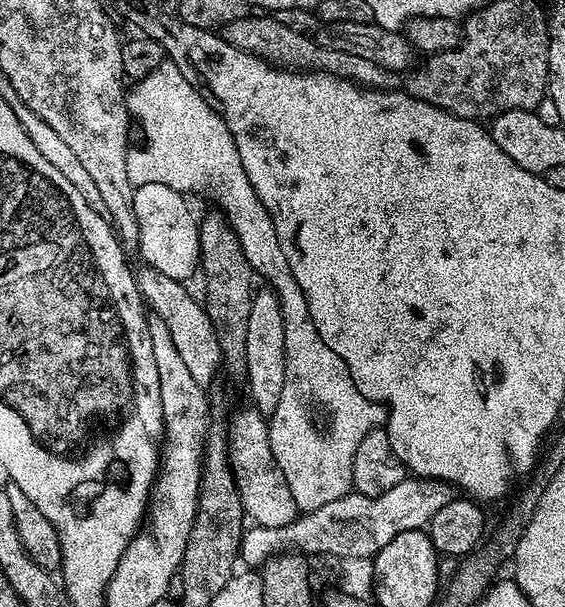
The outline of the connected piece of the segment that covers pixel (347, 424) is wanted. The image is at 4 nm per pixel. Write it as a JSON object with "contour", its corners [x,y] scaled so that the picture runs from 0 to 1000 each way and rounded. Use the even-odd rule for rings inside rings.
{"contour":[[[287,104],[274,117],[267,117],[260,125],[248,129],[241,135],[242,142],[234,142],[228,161],[228,185],[250,204],[250,219],[257,224],[257,241],[250,247],[237,250],[225,262],[225,295],[241,308],[253,301],[288,301],[296,308],[303,308],[310,315],[340,321],[340,318],[365,318],[382,331],[382,343],[396,351],[398,359],[405,364],[405,372],[416,381],[416,387],[423,394],[423,400],[430,407],[430,414],[437,420],[437,433],[444,433],[450,451],[457,458],[471,456],[474,468],[487,478],[497,511],[501,512],[501,572],[504,573],[504,629],[501,631],[501,651],[494,654],[494,671],[487,674],[481,684],[474,689],[476,695],[476,728],[480,730],[480,743],[487,763],[494,769],[494,776],[501,783],[501,789],[508,789],[508,799],[515,802],[515,812],[526,829],[527,840],[545,842],[572,835],[572,829],[586,829],[591,822],[607,822],[607,815],[614,815],[625,806],[625,758],[628,756],[628,741],[635,738],[635,728],[642,725],[642,717],[650,717],[650,710],[680,702],[685,692],[685,675],[680,667],[658,661],[657,656],[644,647],[628,631],[628,624],[621,624],[621,611],[614,611],[614,598],[607,598],[607,591],[600,591],[600,585],[593,578],[586,578],[586,572],[579,572],[579,565],[572,565],[572,558],[565,558],[565,545],[558,545],[558,532],[550,526],[550,506],[543,506],[543,486],[536,486],[536,473],[529,473],[529,466],[522,466],[522,453],[515,453],[515,440],[508,433],[508,420],[501,420],[501,407],[494,407],[494,387],[487,387],[487,367],[480,361],[480,354],[473,348],[473,341],[465,341],[465,334],[458,328],[458,321],[451,321],[451,308],[444,308],[444,295],[437,295],[437,282],[430,282],[430,269],[423,262],[423,249],[416,242],[416,229],[409,222],[409,216],[402,216],[402,203],[391,194],[389,186],[381,185],[359,163],[359,157],[352,157],[347,140],[322,133],[317,110],[310,110],[304,104]]]}

